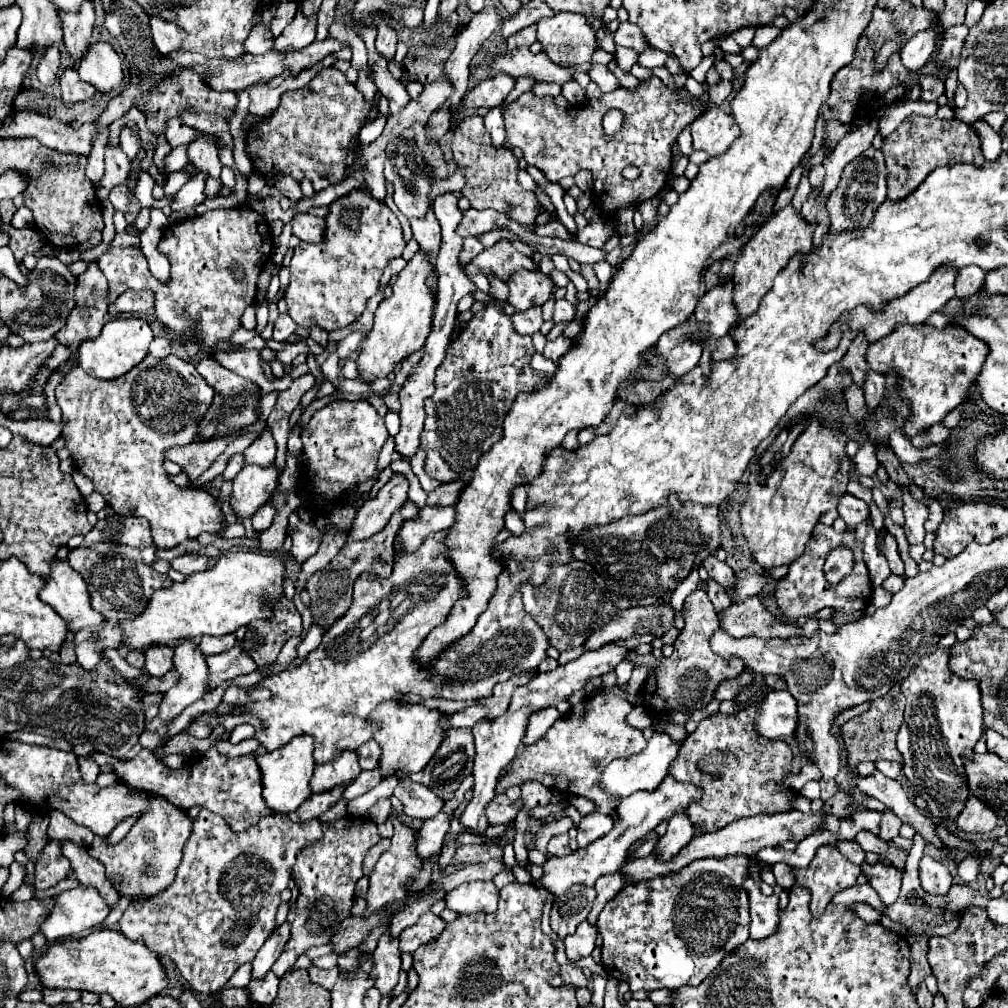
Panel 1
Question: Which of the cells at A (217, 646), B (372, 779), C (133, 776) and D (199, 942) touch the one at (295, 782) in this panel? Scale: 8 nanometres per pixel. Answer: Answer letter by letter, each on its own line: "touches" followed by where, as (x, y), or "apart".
A: apart
B: apart
C: touches (261, 785)
D: touches (279, 813)

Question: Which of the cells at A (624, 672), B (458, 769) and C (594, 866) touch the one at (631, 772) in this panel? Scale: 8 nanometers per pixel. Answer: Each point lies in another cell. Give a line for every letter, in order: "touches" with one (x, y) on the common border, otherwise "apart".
A: apart
B: apart
C: touches (646, 790)

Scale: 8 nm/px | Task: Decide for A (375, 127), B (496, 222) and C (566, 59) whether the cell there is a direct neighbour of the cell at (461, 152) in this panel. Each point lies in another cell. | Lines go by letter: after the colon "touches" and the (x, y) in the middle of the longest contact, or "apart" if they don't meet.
A: apart
B: touches (494, 210)
C: apart

